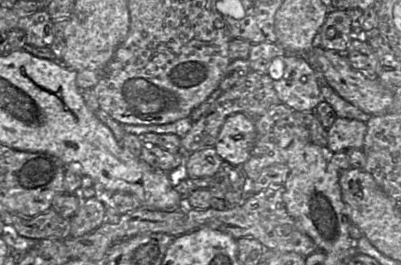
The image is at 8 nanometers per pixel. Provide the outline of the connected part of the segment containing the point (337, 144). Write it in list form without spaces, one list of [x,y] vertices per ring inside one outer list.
[[[336,118],[327,129],[327,152],[362,149],[367,131],[365,122],[349,118]]]

